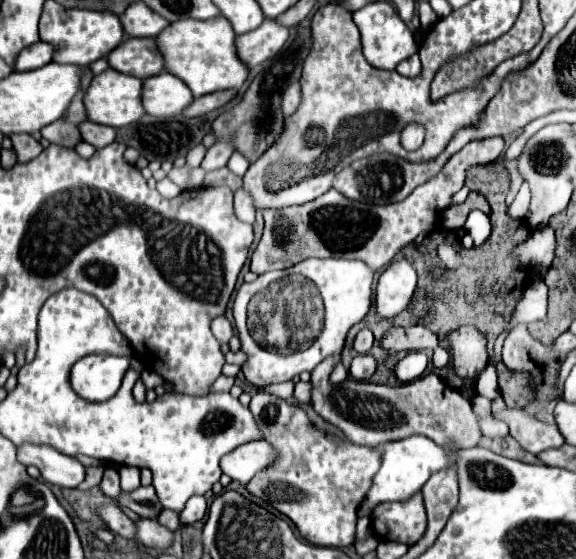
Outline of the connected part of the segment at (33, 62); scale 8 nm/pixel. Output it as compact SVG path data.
M36 42L22 50L20 58L16 60L16 70L26 72L26 70L40 68L44 64L50 64L50 62L52 62L52 46L48 46L46 42Z

